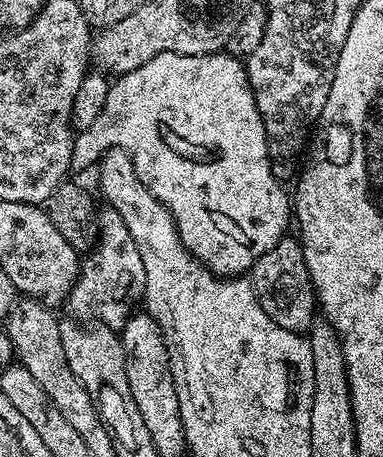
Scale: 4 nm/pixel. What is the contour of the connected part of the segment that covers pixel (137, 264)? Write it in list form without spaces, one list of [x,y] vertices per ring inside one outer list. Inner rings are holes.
[[[109,207],[103,208],[96,217],[96,242],[98,246],[90,253],[90,258],[81,262],[78,270],[78,282],[70,292],[68,309],[73,316],[83,323],[97,323],[99,326],[115,331],[121,330],[122,325],[135,312],[136,303],[139,304],[145,295],[144,262],[140,259],[140,252],[136,249],[136,239],[132,239],[132,231],[124,227],[124,219],[116,215],[116,211]]]

